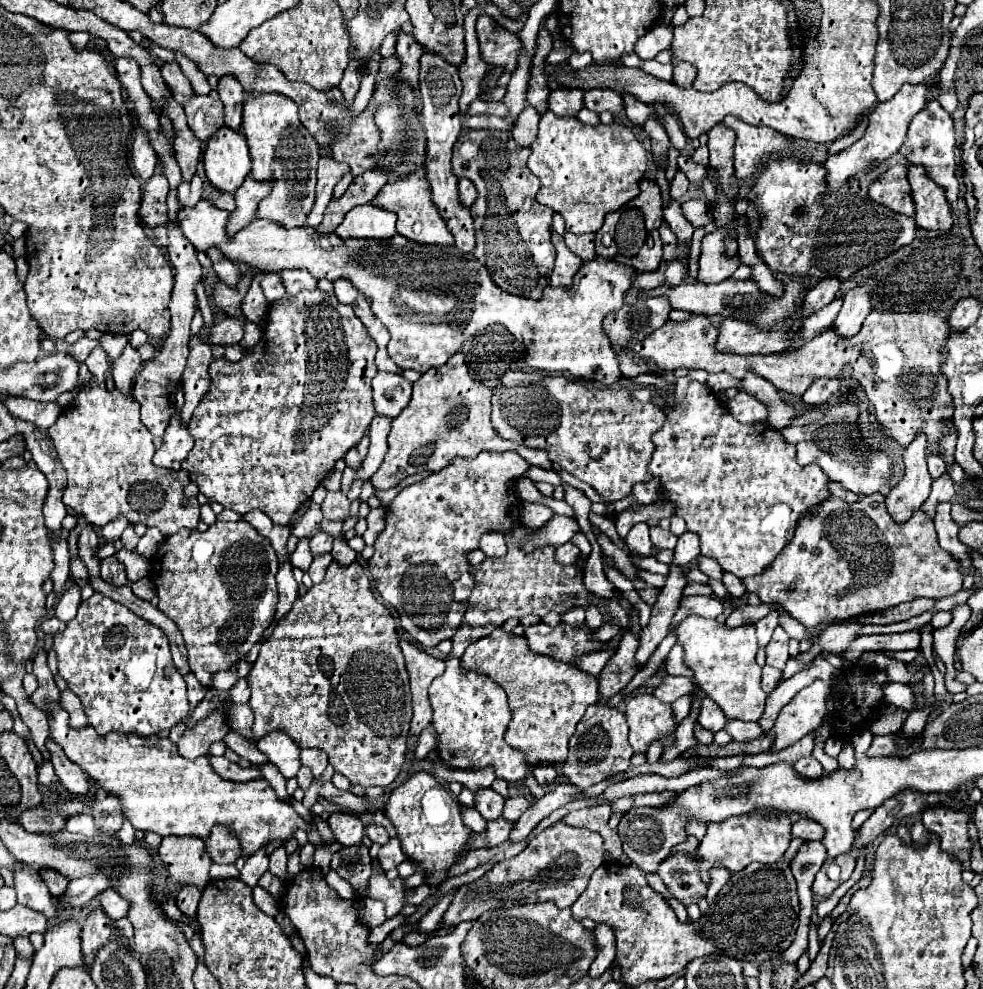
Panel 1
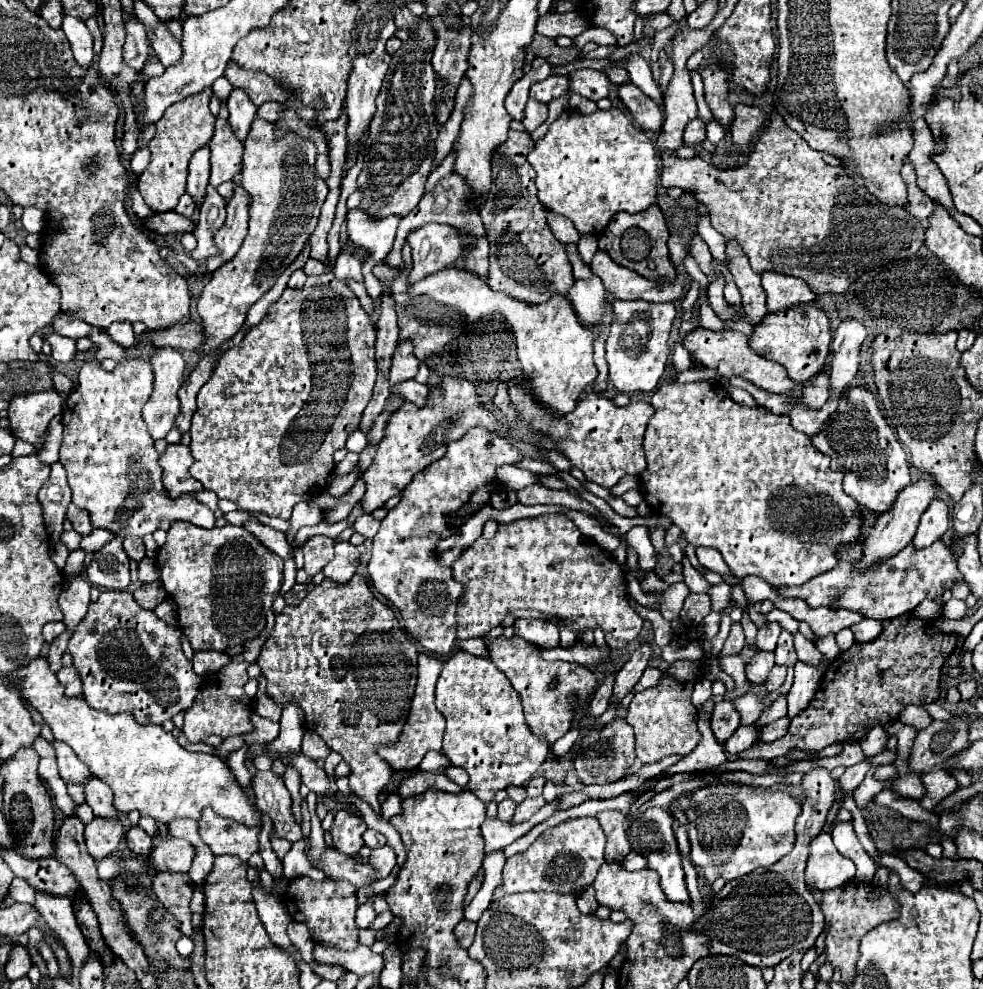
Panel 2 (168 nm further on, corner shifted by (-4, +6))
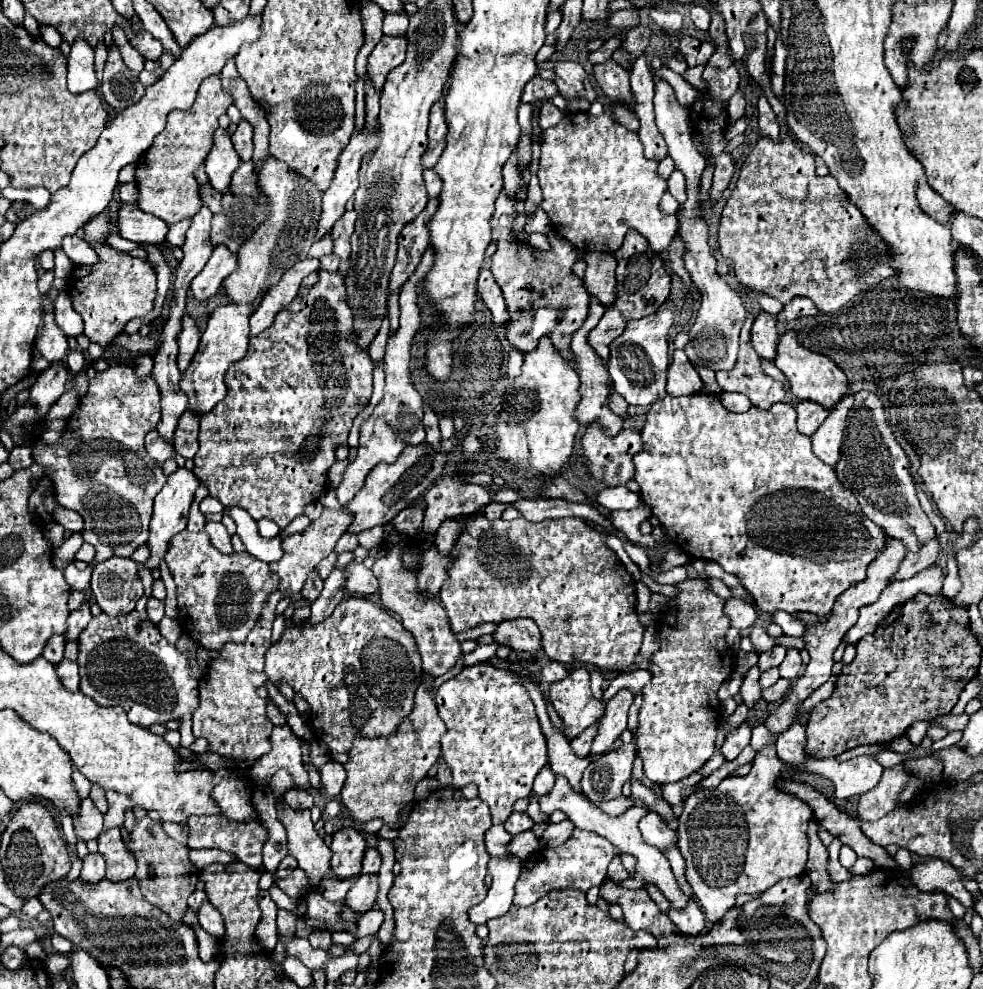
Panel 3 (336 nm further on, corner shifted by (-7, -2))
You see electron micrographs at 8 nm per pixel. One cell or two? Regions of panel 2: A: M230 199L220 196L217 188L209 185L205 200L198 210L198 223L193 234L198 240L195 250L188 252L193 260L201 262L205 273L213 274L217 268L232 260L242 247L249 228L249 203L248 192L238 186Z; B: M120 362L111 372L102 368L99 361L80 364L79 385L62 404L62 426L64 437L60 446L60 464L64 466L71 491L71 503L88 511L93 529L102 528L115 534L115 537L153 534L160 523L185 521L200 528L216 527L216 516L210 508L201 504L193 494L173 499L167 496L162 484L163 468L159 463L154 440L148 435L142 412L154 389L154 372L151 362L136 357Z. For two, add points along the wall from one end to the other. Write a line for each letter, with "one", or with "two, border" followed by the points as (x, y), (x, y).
A: two, border (228, 200), (223, 224), (213, 235), (213, 244), (217, 252), (208, 255), (201, 262)
B: one

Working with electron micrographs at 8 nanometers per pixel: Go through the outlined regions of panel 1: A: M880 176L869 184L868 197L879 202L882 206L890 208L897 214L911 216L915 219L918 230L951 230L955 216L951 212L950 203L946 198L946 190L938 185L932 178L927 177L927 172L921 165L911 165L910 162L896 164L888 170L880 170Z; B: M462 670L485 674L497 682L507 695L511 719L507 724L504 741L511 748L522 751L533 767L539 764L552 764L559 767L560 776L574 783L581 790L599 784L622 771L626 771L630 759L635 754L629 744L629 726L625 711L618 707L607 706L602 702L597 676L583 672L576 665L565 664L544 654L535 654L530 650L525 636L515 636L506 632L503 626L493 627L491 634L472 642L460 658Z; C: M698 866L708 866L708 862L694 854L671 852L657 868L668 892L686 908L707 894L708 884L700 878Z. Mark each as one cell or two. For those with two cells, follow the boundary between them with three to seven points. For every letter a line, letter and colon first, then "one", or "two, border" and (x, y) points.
A: two, border (905, 164), (907, 168), (906, 179), (914, 205), (913, 216)
B: two, border (600, 700), (592, 703), (577, 721), (568, 741), (568, 753), (558, 766)
C: one

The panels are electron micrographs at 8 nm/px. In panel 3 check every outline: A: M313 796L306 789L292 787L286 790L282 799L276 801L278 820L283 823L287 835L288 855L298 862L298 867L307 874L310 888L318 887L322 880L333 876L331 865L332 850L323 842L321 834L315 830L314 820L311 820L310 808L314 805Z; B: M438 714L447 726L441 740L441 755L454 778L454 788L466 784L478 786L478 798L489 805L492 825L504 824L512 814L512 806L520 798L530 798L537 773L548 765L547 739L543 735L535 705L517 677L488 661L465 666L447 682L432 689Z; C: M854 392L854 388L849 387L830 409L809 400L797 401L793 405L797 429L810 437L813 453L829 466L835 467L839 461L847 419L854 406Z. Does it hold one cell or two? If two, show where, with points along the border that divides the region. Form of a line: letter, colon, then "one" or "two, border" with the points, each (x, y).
A: two, border (281, 799), (291, 807), (306, 808), (308, 810)
B: one
C: two, border (829, 409), (825, 418), (809, 436)

